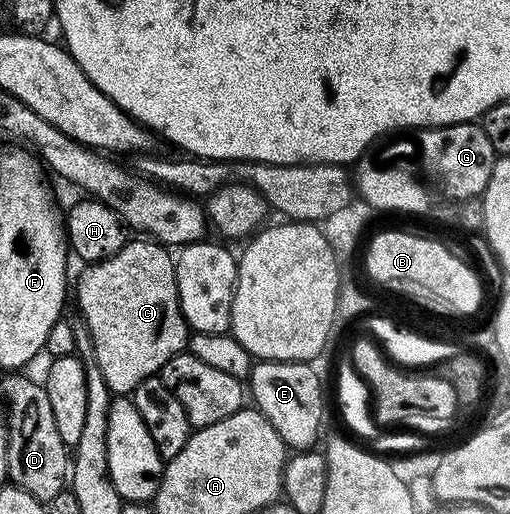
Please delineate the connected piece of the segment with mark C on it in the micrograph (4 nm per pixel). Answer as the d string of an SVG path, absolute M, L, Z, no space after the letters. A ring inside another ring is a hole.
M149 237L133 238L125 242L119 253L88 264L77 279L77 307L93 339L93 360L102 370L107 389L117 397L132 396L144 379L156 376L167 361L171 361L171 357L182 354L191 334L179 305L177 268L170 248Z

